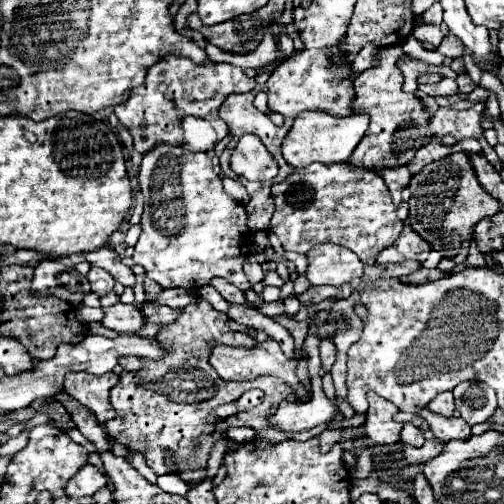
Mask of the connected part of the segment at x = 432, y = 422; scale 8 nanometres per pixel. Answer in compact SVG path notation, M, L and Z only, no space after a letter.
M422 408L420 418L424 418L430 426L430 430L434 432L436 438L440 438L442 442L450 442L450 440L464 440L470 438L470 426L462 420L462 418L444 418L444 416L436 416L432 410Z

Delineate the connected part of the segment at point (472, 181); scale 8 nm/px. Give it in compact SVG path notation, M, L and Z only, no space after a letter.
M454 152L428 164L420 174L412 176L410 190L410 226L434 250L444 258L452 258L456 264L462 264L468 256L468 240L476 222L494 216L500 210L500 202L480 186L468 152Z

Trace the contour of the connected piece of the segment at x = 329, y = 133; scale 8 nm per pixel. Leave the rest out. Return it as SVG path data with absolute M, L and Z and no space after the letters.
M300 112L282 144L284 160L294 168L306 168L314 162L348 162L354 148L368 130L368 114L350 114L344 118L330 116L326 112Z

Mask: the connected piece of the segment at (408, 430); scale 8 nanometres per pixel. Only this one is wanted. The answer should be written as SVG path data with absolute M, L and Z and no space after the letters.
M404 424L402 432L400 432L400 444L410 444L410 446L422 446L424 444L424 436L422 432L412 426L412 424Z

